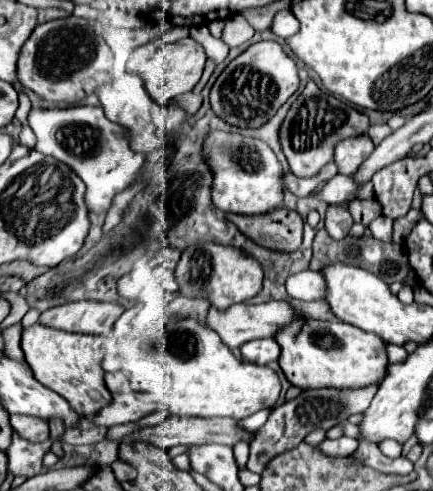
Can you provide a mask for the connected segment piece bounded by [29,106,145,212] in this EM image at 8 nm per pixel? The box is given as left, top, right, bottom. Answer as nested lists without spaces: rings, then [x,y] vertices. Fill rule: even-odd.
[[[73,106],[73,108],[31,108],[31,128],[37,136],[35,148],[55,160],[71,166],[77,176],[87,184],[87,206],[93,212],[107,212],[115,194],[123,192],[137,176],[145,156],[129,148],[127,132],[123,126],[105,118],[99,106]]]

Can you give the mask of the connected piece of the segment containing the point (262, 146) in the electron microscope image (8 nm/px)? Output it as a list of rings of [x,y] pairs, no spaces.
[[[213,130],[205,136],[201,158],[213,170],[211,200],[223,212],[235,214],[257,214],[269,212],[283,202],[281,186],[281,164],[275,158],[275,152],[259,138],[243,136],[239,132]]]

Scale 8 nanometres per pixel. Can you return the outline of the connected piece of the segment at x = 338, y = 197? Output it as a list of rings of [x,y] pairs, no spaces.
[[[337,174],[319,192],[315,192],[315,196],[327,204],[343,204],[349,200],[374,198],[374,189],[371,182],[357,184],[353,176]]]

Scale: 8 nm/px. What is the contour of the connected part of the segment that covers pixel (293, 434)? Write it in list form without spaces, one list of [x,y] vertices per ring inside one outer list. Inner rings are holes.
[[[369,384],[369,386],[353,388],[353,390],[347,390],[347,388],[343,388],[343,390],[339,390],[339,388],[309,388],[309,390],[301,390],[301,394],[297,398],[287,400],[281,406],[275,406],[269,412],[267,422],[253,434],[251,454],[249,454],[249,460],[247,460],[247,470],[261,474],[265,464],[273,456],[297,448],[299,442],[303,442],[303,438],[309,432],[313,432],[317,426],[333,428],[353,414],[363,414],[369,408],[377,388],[379,388],[379,384]]]

